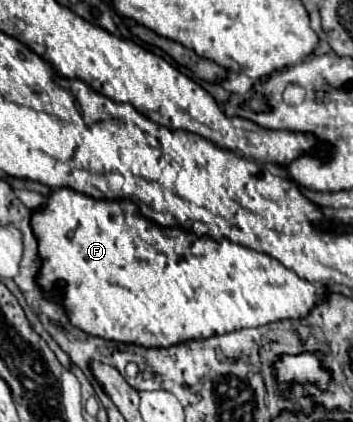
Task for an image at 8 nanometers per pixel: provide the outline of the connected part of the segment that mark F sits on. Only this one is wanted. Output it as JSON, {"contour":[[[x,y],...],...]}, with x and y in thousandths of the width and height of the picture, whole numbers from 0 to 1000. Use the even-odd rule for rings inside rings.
{"contour":[[[170,445],[159,455],[142,460],[130,493],[125,498],[102,498],[96,517],[91,517],[91,545],[96,559],[108,564],[108,602],[119,611],[119,635],[108,649],[108,673],[125,687],[147,687],[147,673],[159,664],[187,664],[187,687],[176,701],[176,720],[181,735],[198,754],[198,763],[221,777],[232,777],[238,787],[261,791],[261,796],[283,796],[295,806],[329,806],[329,810],[357,810],[357,815],[397,815],[414,825],[470,825],[470,820],[493,820],[504,810],[527,810],[538,801],[589,801],[595,791],[635,791],[635,787],[663,787],[680,777],[708,777],[708,773],[748,773],[765,763],[793,763],[793,758],[844,758],[861,754],[884,739],[890,725],[918,716],[918,692],[895,692],[895,673],[850,659],[844,649],[833,649],[827,640],[816,640],[799,621],[788,621],[782,611],[708,592],[708,588],[686,588],[674,578],[657,573],[612,573],[601,564],[567,564],[555,559],[544,545],[521,545],[521,540],[482,540],[482,536],[453,536],[419,517],[408,517],[391,498],[391,488],[368,474],[357,479],[306,479],[306,474],[272,474],[238,460],[221,460],[198,445]]]}

